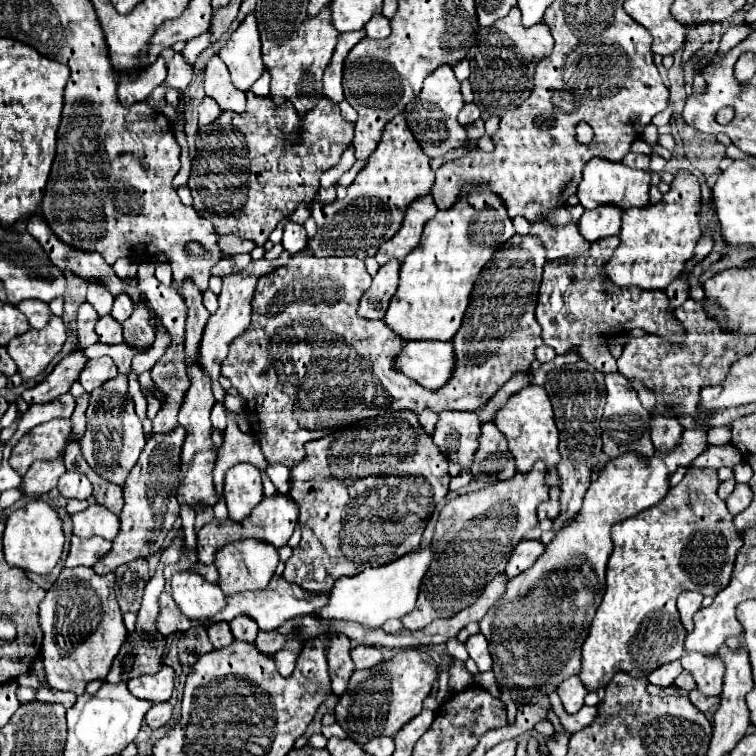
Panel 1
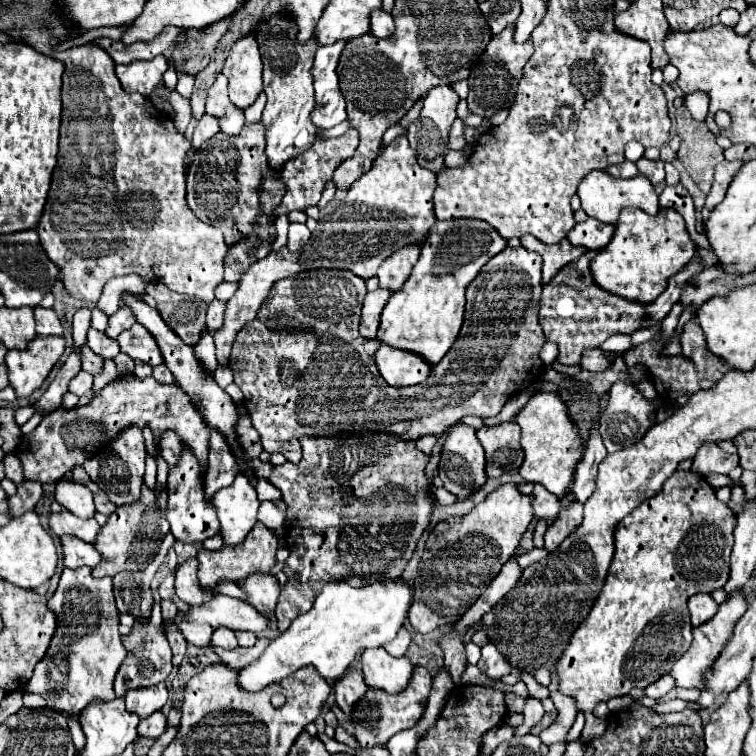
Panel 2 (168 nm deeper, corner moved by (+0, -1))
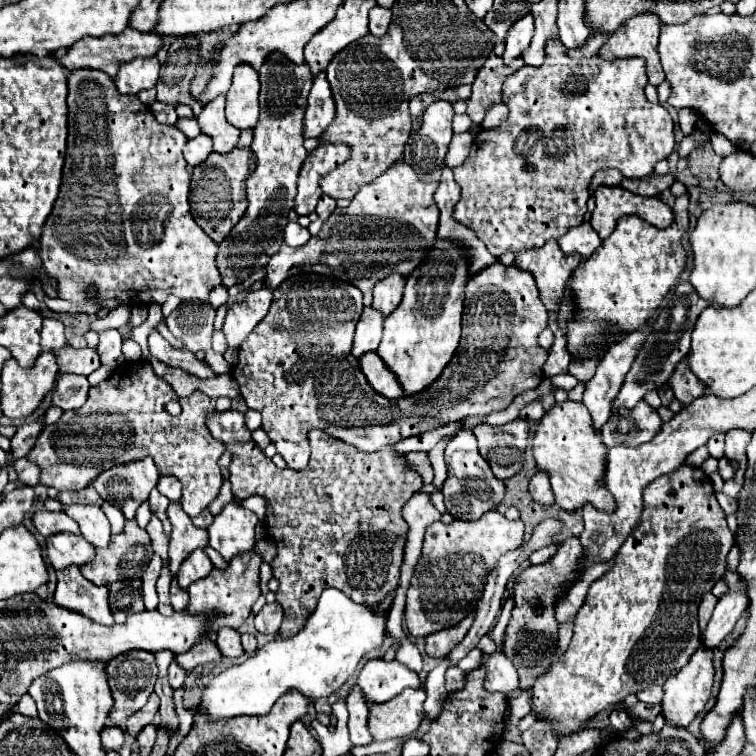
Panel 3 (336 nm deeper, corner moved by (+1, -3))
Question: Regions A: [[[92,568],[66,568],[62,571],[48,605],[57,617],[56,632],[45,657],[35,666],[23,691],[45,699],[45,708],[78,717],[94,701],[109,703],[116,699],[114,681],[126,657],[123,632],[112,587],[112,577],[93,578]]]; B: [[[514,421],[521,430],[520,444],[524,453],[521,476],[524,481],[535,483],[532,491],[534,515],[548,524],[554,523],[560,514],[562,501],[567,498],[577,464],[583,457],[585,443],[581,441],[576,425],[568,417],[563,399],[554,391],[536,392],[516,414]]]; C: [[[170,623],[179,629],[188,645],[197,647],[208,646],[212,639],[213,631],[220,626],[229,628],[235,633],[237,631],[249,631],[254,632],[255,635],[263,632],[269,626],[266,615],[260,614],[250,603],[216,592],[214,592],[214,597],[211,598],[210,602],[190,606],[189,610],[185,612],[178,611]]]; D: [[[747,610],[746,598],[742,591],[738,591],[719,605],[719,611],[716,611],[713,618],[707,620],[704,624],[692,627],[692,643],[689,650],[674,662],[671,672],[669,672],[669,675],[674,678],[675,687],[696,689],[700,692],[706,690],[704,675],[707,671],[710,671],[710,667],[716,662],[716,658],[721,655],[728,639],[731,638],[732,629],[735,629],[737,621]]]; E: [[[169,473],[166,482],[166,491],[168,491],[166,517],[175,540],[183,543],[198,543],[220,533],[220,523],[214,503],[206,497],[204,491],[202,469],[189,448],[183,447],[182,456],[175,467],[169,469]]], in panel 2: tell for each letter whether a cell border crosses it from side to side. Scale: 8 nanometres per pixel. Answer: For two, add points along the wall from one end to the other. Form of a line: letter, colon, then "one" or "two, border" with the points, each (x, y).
A: one
B: two, border (535, 483), (542, 484), (561, 501)
C: one
D: one
E: one

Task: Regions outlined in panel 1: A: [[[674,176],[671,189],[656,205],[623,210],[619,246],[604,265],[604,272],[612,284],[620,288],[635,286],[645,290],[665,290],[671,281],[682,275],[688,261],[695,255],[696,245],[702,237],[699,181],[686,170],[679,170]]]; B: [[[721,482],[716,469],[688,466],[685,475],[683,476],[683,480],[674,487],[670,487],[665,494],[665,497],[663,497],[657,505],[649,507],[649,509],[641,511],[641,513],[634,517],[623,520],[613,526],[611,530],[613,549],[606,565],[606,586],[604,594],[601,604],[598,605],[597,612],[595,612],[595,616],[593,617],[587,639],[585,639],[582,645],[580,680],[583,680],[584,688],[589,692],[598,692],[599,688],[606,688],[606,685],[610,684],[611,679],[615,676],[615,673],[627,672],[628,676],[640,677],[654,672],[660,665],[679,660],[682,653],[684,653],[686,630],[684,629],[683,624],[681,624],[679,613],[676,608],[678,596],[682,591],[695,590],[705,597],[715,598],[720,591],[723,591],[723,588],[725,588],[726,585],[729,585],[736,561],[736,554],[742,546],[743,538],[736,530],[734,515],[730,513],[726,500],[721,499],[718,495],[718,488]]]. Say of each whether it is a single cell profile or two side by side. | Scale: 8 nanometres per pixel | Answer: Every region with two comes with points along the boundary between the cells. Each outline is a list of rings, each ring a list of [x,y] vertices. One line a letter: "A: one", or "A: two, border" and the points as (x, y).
A: one
B: one

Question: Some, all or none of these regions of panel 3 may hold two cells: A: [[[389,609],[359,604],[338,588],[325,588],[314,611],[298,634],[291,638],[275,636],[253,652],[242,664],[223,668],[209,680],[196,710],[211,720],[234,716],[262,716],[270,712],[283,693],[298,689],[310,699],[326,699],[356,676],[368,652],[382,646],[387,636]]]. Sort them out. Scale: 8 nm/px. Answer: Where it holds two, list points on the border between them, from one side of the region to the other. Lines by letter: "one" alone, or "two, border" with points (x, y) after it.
A: one

